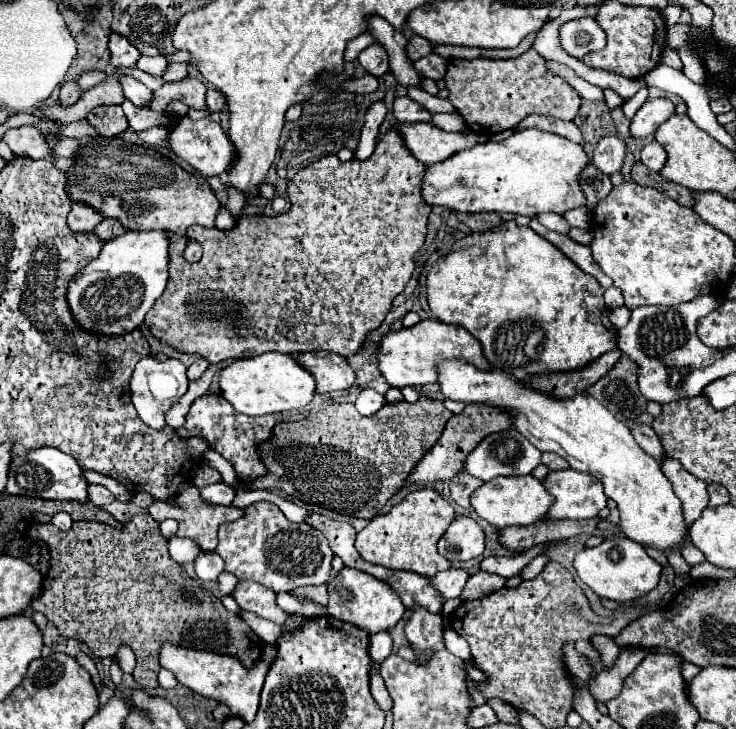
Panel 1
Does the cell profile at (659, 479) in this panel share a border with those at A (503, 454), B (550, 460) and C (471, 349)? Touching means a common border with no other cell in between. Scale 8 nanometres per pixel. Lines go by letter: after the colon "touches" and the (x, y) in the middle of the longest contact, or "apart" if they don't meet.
A: touches (527, 439)
B: touches (559, 455)
C: touches (459, 360)

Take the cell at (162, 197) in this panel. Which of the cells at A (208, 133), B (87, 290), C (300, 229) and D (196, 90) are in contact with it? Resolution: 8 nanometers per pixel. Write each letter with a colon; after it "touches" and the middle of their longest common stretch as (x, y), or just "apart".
A: touches (177, 159)
B: touches (148, 230)
C: touches (200, 225)
D: apart

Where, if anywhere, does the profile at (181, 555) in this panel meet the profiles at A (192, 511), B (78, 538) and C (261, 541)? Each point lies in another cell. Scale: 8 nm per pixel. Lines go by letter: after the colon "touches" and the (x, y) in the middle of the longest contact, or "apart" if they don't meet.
A: touches (191, 539)
B: touches (170, 555)
C: apart

